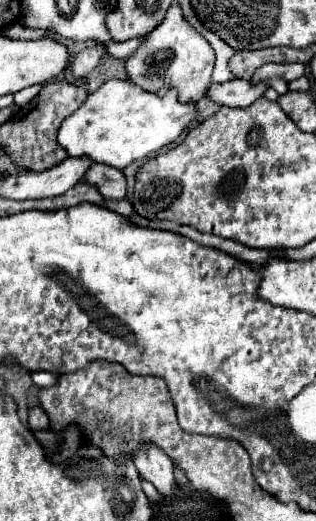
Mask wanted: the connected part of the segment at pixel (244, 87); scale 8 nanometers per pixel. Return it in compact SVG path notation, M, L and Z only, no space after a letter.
M270 77L258 83L246 79L232 79L226 83L212 83L208 89L208 97L218 105L246 107L252 105L256 99L260 99L266 93L266 89L276 89L280 95L284 95L288 93L288 83L278 77Z

